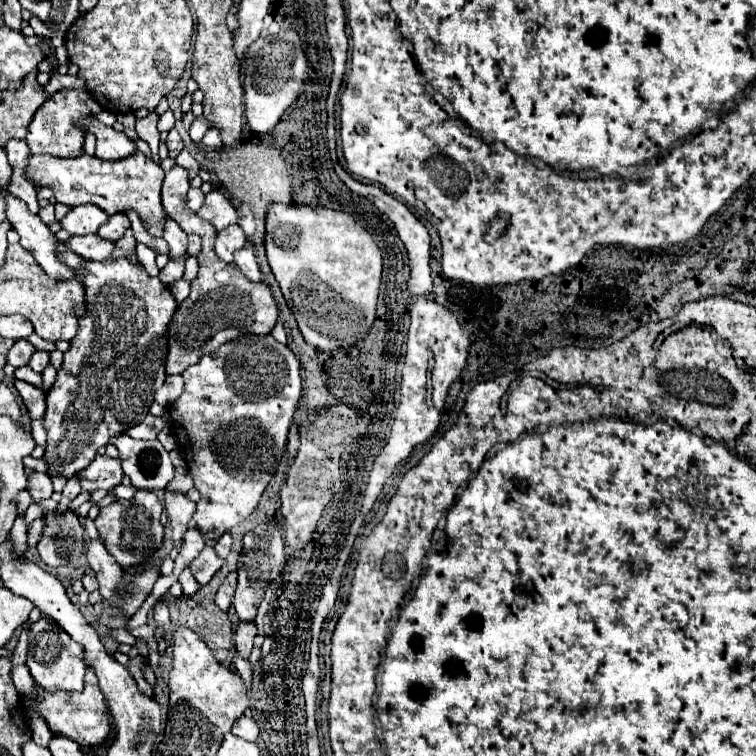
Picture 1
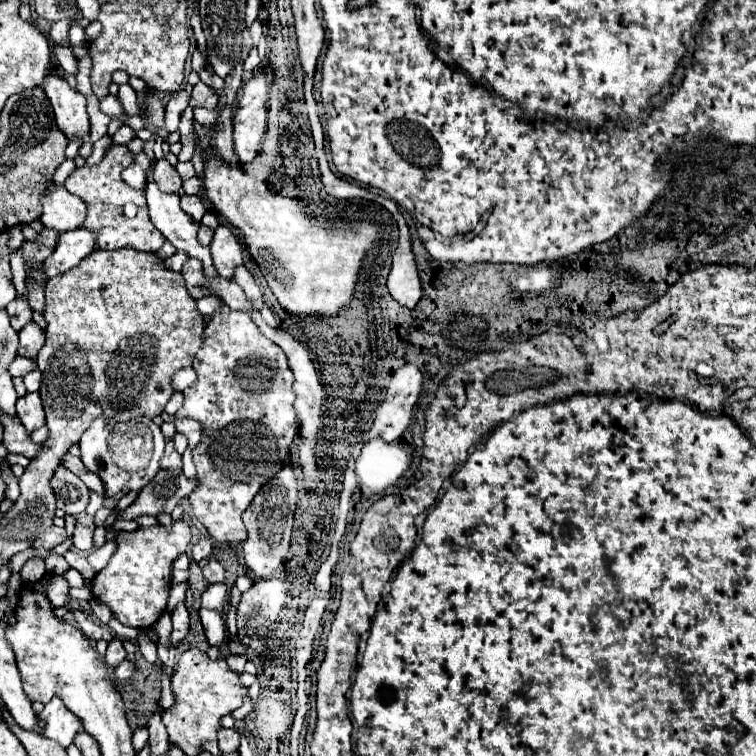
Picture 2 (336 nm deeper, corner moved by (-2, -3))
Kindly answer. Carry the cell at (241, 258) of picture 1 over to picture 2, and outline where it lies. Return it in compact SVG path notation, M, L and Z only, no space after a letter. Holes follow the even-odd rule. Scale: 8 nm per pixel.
M240 265L240 267L236 269L234 281L244 289L244 293L248 295L248 299L252 301L252 307L260 311L262 305L264 305L264 301L262 301L262 291L260 291L260 287L258 287L256 281L254 281L254 277L248 273L248 269L246 269L244 265Z

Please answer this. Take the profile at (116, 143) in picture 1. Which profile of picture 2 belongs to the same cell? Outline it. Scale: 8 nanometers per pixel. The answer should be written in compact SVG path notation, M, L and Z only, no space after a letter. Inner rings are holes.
M54 73L46 75L42 89L52 103L54 117L56 117L60 131L68 139L80 137L80 139L88 141L90 139L90 121L88 121L88 113L86 113L86 97L82 93L74 91L66 83L66 79L62 79Z

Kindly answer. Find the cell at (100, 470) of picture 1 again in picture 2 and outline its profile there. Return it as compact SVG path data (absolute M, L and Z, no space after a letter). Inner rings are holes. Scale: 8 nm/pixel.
M56 467L54 477L50 479L50 485L56 495L56 507L64 513L76 515L86 511L88 505L88 487L66 467Z

